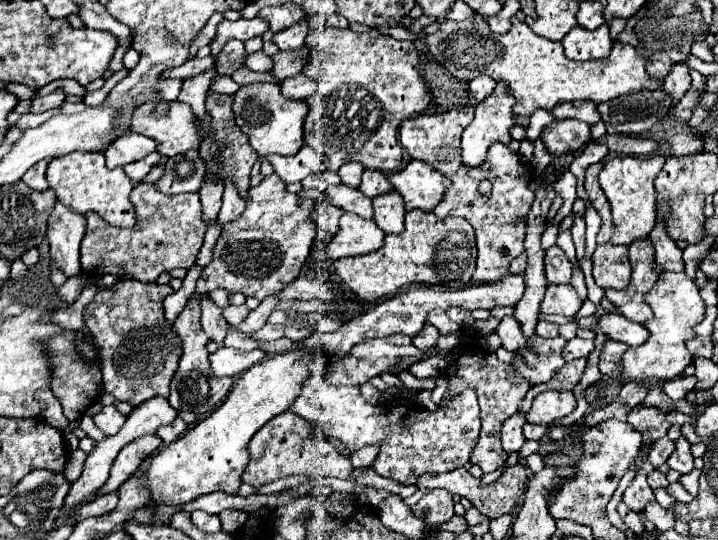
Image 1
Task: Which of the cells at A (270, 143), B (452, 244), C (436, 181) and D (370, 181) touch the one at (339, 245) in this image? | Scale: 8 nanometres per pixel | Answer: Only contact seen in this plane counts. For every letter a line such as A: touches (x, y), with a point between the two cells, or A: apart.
A: apart
B: touches (363, 252)
C: apart
D: apart

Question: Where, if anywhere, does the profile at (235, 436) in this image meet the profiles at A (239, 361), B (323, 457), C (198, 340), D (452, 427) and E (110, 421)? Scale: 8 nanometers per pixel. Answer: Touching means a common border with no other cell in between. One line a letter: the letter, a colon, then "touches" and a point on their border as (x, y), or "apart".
A: touches (253, 364)
B: touches (252, 437)
C: touches (222, 401)
D: touches (301, 386)
E: apart

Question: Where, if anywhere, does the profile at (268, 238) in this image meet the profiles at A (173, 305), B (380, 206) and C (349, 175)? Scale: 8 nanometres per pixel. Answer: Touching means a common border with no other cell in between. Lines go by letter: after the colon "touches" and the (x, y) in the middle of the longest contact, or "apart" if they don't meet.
A: touches (197, 279)
B: apart
C: apart

